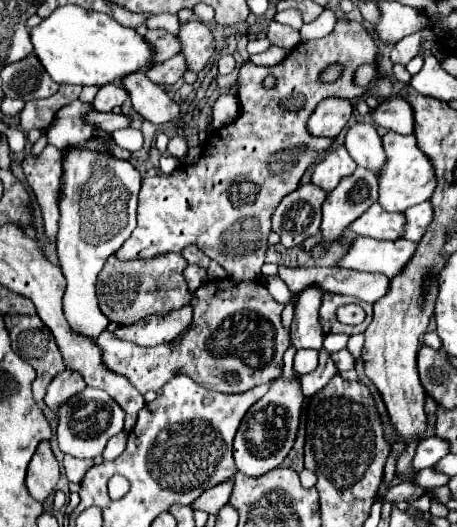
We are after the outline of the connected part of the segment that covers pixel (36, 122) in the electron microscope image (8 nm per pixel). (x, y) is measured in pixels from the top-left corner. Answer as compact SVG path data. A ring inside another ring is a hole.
M60 85L60 89L48 97L48 99L32 99L24 105L20 111L20 125L24 131L30 129L44 129L54 119L56 111L60 111L64 105L78 99L82 86Z

